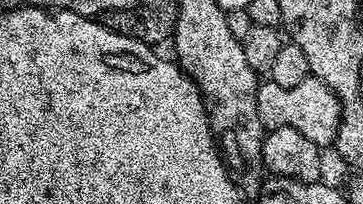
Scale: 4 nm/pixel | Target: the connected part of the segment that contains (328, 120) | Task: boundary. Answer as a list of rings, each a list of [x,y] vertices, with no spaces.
[[[309,76],[303,83],[295,83],[295,87],[279,87],[271,79],[265,79],[258,84],[257,101],[259,119],[266,130],[279,127],[295,127],[295,131],[307,135],[311,143],[319,147],[332,146],[337,139],[337,125],[341,122],[341,103],[332,89],[328,89],[322,81]]]

